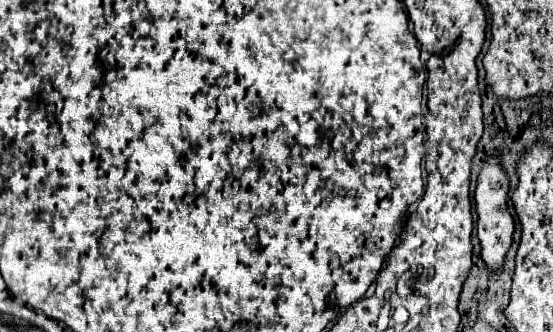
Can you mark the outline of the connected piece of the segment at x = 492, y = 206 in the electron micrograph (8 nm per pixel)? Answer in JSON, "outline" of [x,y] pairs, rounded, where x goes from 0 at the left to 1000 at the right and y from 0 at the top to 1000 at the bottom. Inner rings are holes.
{"outline":[[[886,473],[864,533],[864,563],[861,563],[861,636],[864,636],[864,720],[872,732],[872,780],[879,792],[879,810],[897,828],[911,816],[911,786],[915,762],[926,738],[926,702],[929,702],[929,660],[919,642],[915,623],[915,593],[919,593],[919,533],[908,515],[904,491],[897,473]]]}

